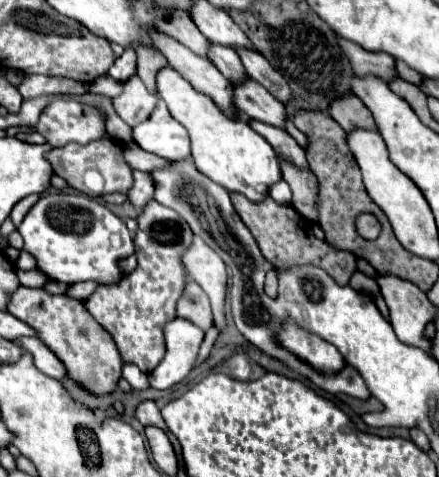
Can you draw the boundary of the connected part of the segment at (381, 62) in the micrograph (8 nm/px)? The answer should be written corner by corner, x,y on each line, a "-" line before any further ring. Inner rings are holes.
337,37
337,45
343,49
343,53
347,55
355,75
365,77
365,75
375,75
383,81
391,81
397,77
397,69
395,69
395,59
387,53
371,53
365,51
363,47
359,47
357,43
351,43
343,37

